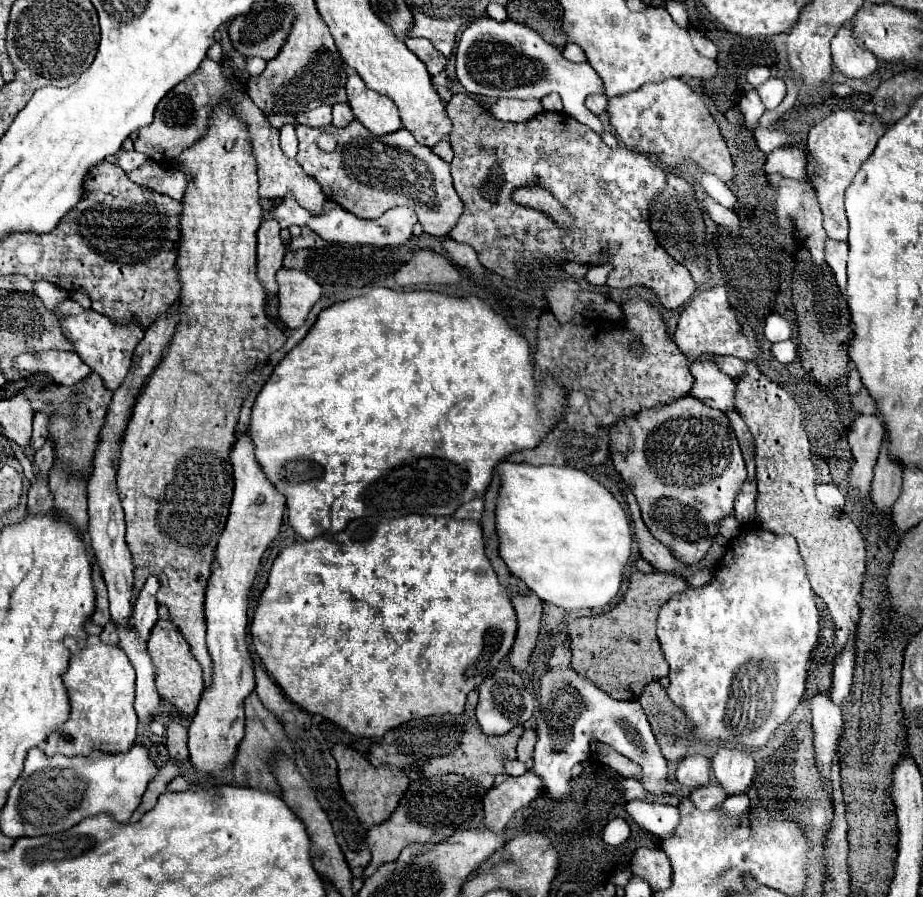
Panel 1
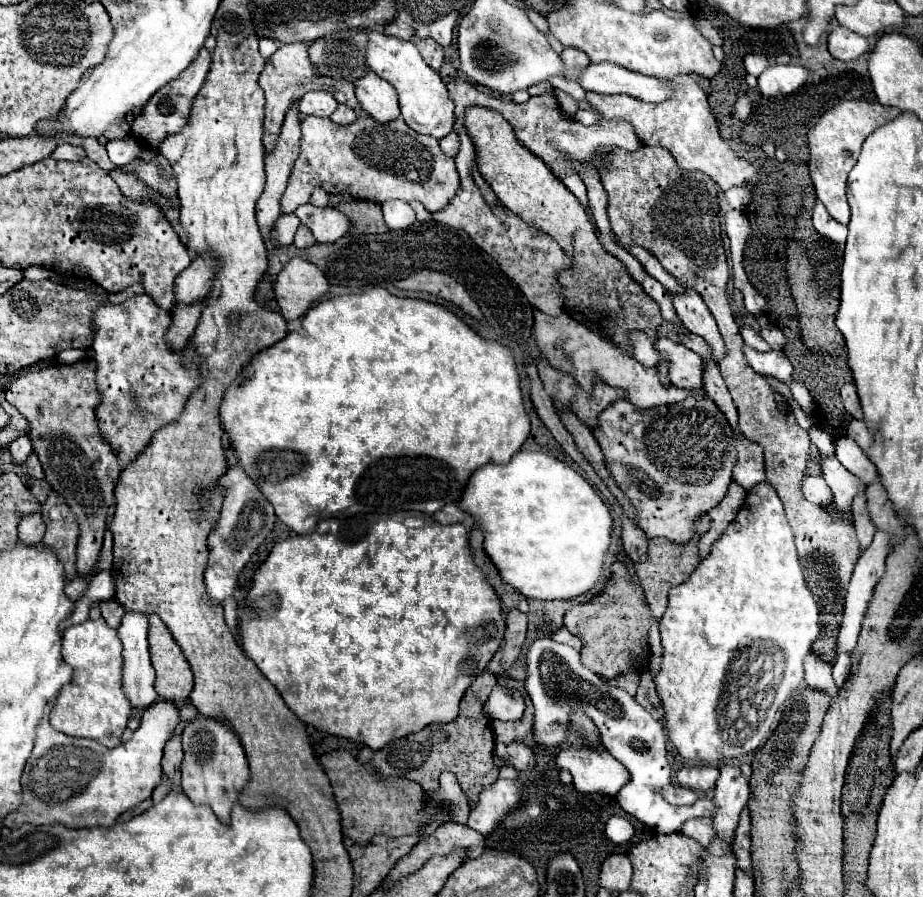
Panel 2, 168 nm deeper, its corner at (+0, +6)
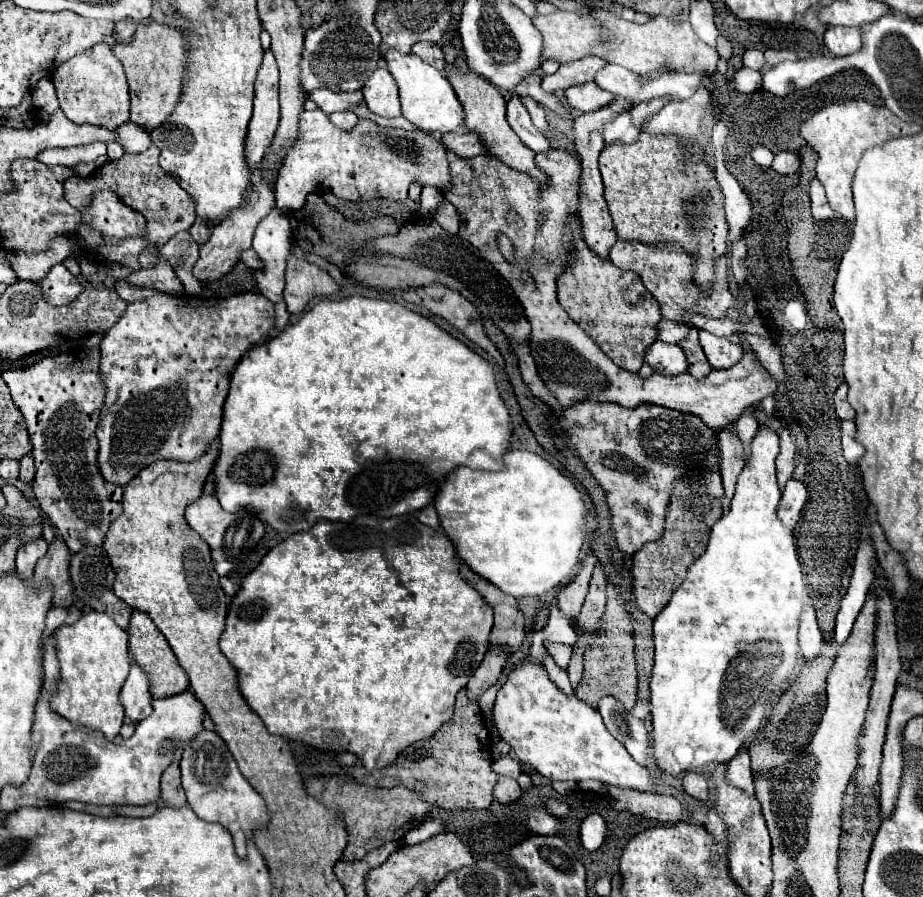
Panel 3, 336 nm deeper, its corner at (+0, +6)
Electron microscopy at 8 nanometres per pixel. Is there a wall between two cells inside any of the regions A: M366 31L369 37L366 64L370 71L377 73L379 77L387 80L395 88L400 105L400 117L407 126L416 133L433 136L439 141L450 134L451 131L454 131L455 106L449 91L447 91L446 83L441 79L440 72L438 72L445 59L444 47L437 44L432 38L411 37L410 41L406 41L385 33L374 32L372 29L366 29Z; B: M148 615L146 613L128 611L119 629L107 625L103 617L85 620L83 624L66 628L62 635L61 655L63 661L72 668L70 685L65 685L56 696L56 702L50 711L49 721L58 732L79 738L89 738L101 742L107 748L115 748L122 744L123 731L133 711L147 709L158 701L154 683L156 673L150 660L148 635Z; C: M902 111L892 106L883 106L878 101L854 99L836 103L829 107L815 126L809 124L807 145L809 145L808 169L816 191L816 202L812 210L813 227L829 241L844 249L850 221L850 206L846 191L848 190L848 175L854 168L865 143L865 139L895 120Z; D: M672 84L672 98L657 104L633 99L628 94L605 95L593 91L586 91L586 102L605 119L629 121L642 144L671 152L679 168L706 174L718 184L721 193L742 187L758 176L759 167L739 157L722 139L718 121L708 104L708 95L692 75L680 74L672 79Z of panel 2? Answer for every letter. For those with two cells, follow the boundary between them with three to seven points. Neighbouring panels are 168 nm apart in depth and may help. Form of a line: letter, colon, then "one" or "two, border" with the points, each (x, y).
A: two, border (410, 40), (422, 59), (430, 67), (438, 70)
B: two, border (117, 629), (116, 632), (122, 648), (122, 692), (134, 710)
C: two, border (816, 199), (824, 205), (834, 219), (847, 225)
D: one

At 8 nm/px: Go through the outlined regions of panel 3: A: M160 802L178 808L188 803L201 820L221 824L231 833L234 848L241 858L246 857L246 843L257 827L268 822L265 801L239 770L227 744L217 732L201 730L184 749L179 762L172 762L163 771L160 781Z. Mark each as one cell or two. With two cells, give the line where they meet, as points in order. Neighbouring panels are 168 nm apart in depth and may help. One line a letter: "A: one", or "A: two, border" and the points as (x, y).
A: two, border (179, 762), (181, 786), (187, 802)

